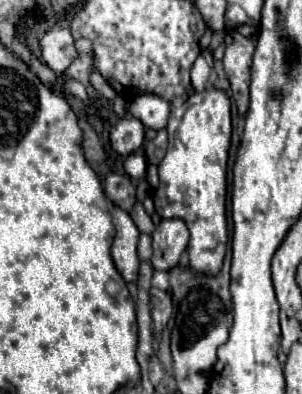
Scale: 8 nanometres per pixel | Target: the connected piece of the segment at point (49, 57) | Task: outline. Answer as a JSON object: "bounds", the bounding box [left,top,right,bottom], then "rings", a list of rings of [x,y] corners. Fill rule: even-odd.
{"bounds":[41,16,79,76],"rings":[[[71,16],[59,24],[55,24],[43,38],[41,38],[41,52],[45,62],[53,72],[59,76],[71,66],[71,62],[79,56],[75,48],[75,38],[69,32]]]}

